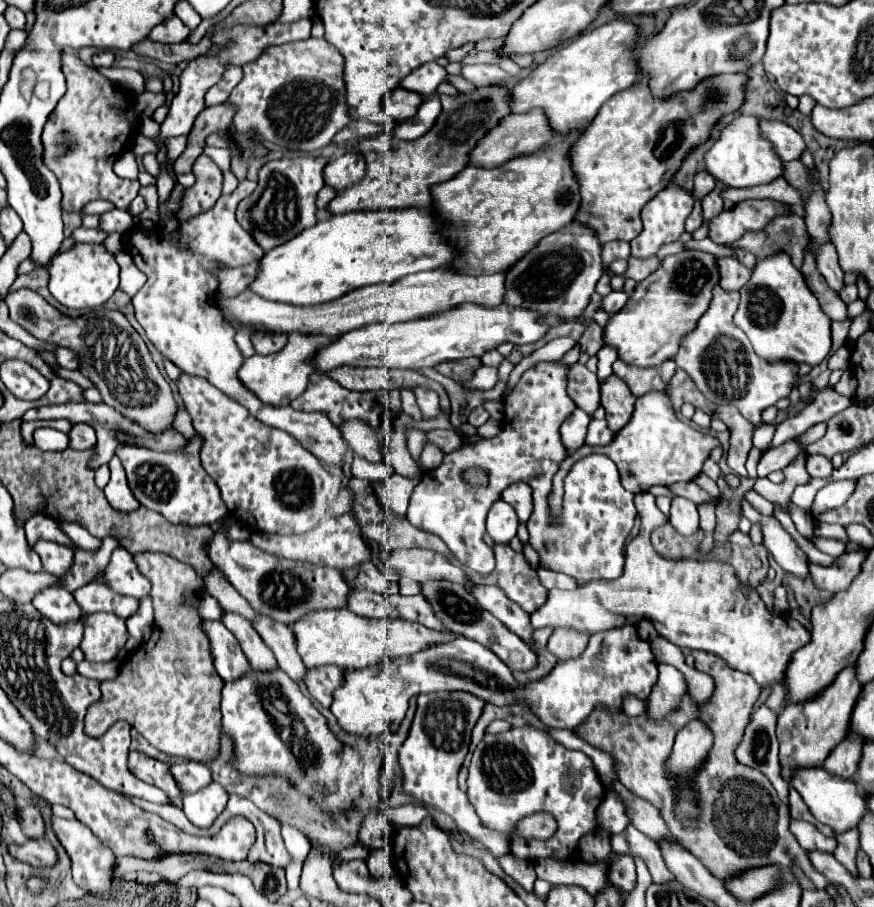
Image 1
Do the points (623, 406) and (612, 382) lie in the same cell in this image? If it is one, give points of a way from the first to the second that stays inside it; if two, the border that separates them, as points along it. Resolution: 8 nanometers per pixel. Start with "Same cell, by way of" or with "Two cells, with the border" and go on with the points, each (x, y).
Same cell, by way of (612, 398)

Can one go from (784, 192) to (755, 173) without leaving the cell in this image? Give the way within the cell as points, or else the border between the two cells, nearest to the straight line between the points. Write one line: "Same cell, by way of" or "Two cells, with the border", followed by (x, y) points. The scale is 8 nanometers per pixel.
Two cells, with the border (728, 188), (751, 188), (757, 185), (764, 185), (765, 183), (773, 182), (773, 179), (782, 176)

